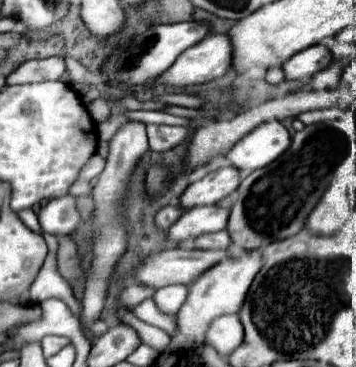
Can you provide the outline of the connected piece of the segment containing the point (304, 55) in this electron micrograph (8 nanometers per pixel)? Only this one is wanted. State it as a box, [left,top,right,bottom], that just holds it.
[282,45,332,79]

